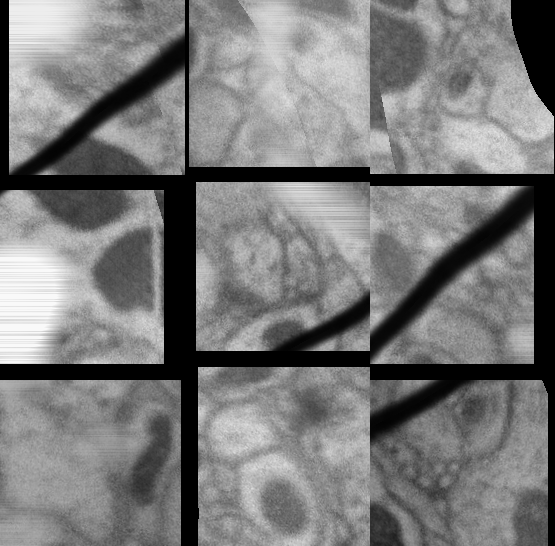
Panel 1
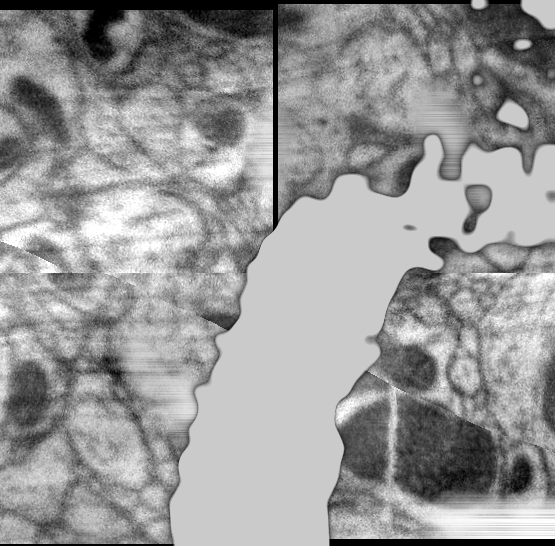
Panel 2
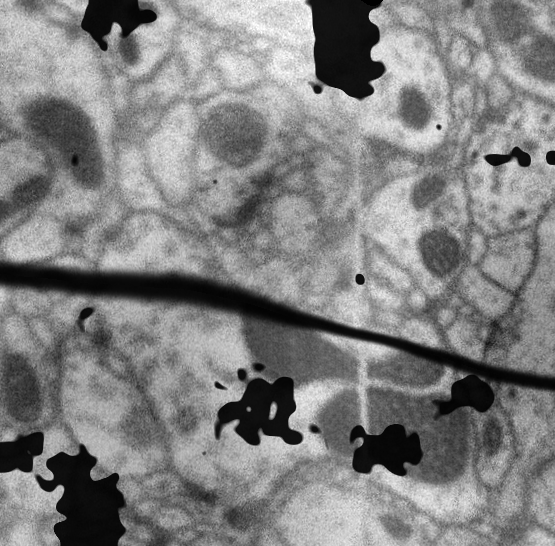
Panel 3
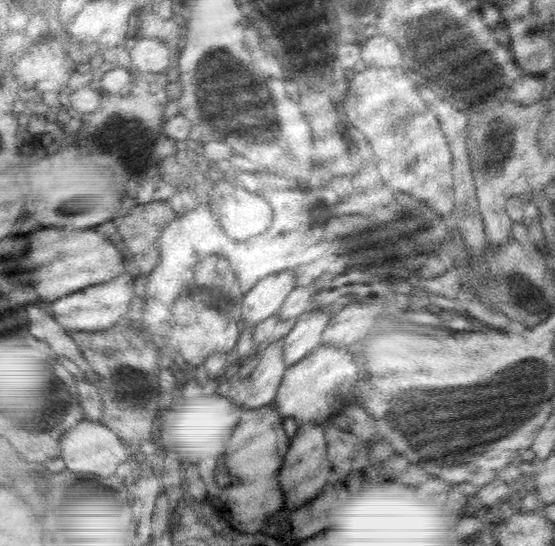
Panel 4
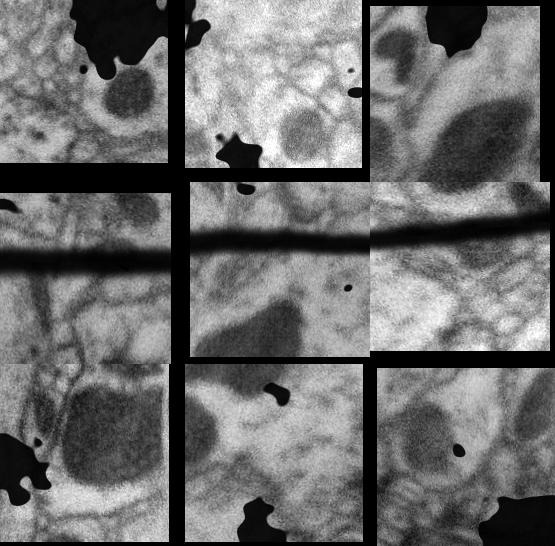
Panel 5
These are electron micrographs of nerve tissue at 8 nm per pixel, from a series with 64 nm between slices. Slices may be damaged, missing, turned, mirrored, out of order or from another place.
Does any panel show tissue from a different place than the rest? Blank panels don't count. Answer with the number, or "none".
4

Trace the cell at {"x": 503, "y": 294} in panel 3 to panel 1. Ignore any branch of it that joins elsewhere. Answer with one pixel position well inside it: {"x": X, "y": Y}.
{"x": 434, "y": 431}

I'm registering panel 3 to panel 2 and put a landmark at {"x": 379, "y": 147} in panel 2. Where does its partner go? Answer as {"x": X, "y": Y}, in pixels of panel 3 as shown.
{"x": 405, "y": 159}

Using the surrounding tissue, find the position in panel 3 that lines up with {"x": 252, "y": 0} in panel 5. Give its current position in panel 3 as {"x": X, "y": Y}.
{"x": 300, "y": 8}

